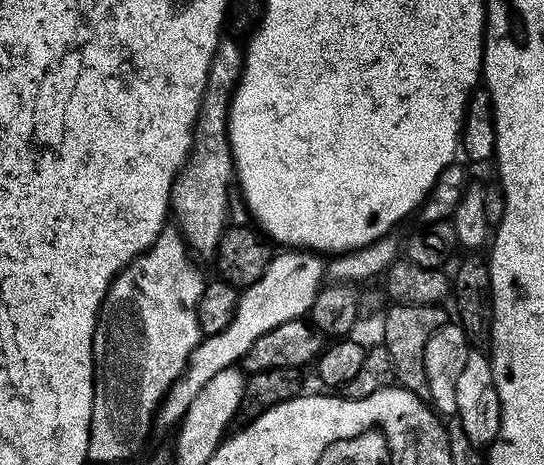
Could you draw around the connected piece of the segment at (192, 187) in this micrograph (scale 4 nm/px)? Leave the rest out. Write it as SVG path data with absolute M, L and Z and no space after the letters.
M223 36L209 65L201 113L194 129L193 151L186 157L184 167L173 181L170 211L186 243L196 255L214 255L229 222L228 192L235 176L229 142L229 104L243 64L244 53L240 43Z

